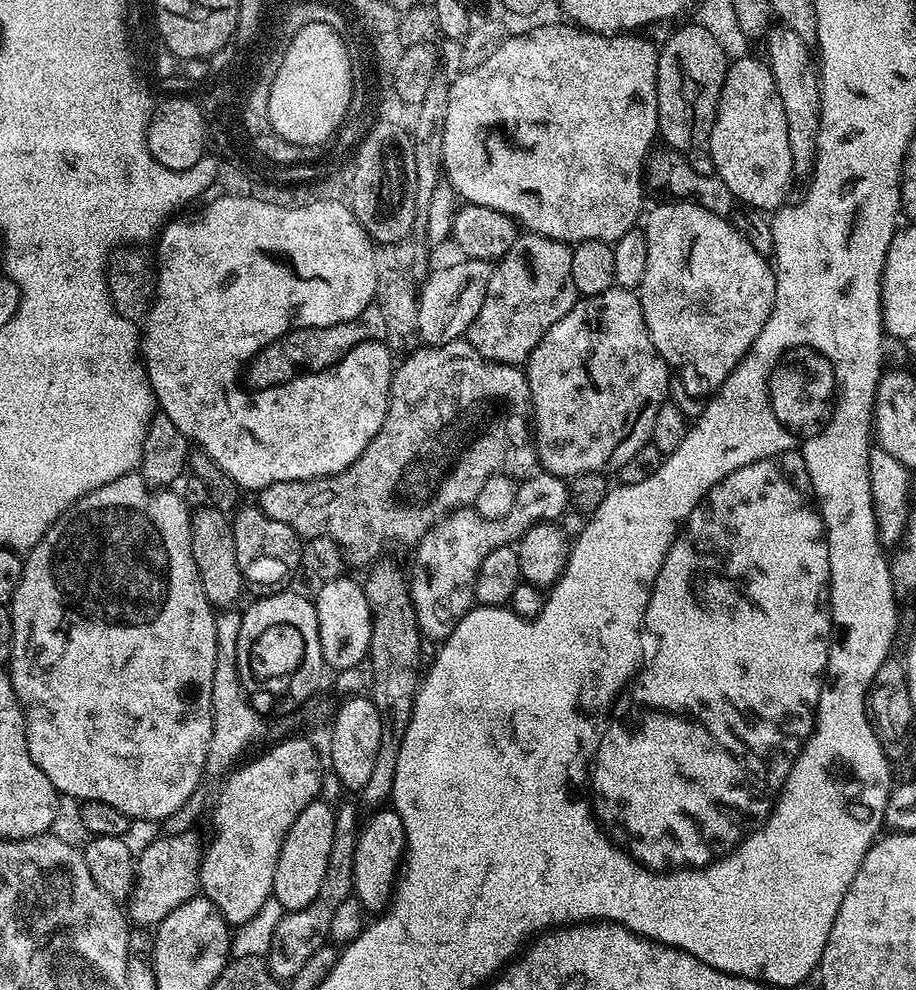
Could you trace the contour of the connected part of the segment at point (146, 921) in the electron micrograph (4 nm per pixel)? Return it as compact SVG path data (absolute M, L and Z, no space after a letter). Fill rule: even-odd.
M196 830L186 833L168 836L158 835L157 840L152 840L135 857L135 889L126 900L126 915L133 925L141 929L148 930L157 924L161 924L171 912L178 910L187 900L200 892L200 864L204 861L205 841L200 841L200 836Z

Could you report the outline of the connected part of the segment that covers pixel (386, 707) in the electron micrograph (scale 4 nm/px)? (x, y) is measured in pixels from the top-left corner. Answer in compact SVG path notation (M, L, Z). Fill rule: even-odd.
M381 558L373 564L373 566L369 569L368 578L363 581L364 585L364 593L367 596L367 601L370 603L370 610L371 610L371 646L369 648L369 659L368 659L368 666L372 668L372 692L370 691L370 698L375 702L375 708L378 710L378 714L380 717L383 718L383 726L382 726L382 742L378 748L377 757L374 762L373 772L370 773L370 779L366 782L366 786L364 786L359 794L358 798L362 800L363 804L368 807L368 810L376 810L380 807L383 807L391 797L392 790L393 790L393 780L394 780L394 772L397 770L397 758L398 758L398 750L400 749L400 737L404 734L406 730L406 726L409 725L410 714L413 713L413 702L416 700L416 694L419 692L419 681L420 675L422 672L422 664L420 668L420 640L422 641L420 631L419 631L419 624L416 621L416 612L413 609L412 604L412 597L411 597L411 589L407 579L404 578L401 572L398 570L397 564L392 560L387 560L387 558Z

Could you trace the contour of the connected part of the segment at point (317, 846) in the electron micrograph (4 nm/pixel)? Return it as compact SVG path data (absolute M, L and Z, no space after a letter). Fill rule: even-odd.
M317 799L294 818L294 826L286 834L282 842L282 850L278 854L278 866L274 866L274 886L272 896L281 904L284 912L302 910L318 898L318 890L322 890L322 882L326 878L326 866L330 862L330 854L334 846L334 822L336 813L333 805Z

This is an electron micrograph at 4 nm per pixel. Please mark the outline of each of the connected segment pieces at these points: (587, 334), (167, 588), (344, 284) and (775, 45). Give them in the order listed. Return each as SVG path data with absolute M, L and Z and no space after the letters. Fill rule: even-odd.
M614 286L597 296L586 296L577 299L575 306L570 310L570 314L566 314L566 318L558 318L558 322L554 322L554 326L550 326L550 330L546 330L542 342L538 342L538 346L534 346L534 350L526 361L528 389L532 395L530 416L534 421L534 443L539 467L543 471L561 478L575 478L591 472L619 473L620 468L628 459L637 450L642 450L642 446L652 439L654 417L658 415L658 410L669 399L668 382L670 373L668 372L670 372L670 365L664 361L662 354L658 354L658 350L650 338L650 330L646 326L646 318L640 305L640 298L635 291Z
M139 471L128 472L71 504L50 525L46 534L23 557L22 582L10 605L12 613L12 685L24 710L24 729L28 739L30 758L50 778L61 797L73 796L76 802L93 800L106 802L133 821L163 822L201 787L205 779L208 747L212 730L211 687L214 686L217 613L202 590L202 578L194 562L190 546L192 518L190 508L172 490L153 490Z
M238 194L238 196L220 197L215 202L214 208L210 204L206 205L204 212L198 213L193 220L173 218L164 225L159 233L158 271L155 273L158 278L158 299L156 299L156 312L150 313L150 327L147 328L142 341L142 359L144 361L144 370L148 373L148 381L152 387L152 392L156 395L157 405L162 409L163 415L170 418L170 422L178 420L178 416L182 414L180 408L190 406L190 402L194 402L192 396L196 396L194 394L196 388L192 388L192 384L194 382L198 384L198 376L220 376L220 392L224 392L226 400L245 399L248 400L248 404L252 404L252 400L256 400L253 393L245 391L243 387L239 388L236 385L235 378L230 374L231 368L240 368L244 364L242 357L247 356L252 360L253 357L259 355L261 349L267 348L272 341L281 339L292 329L326 327L333 326L334 323L338 322L350 322L351 319L358 318L376 300L378 252L367 230L360 227L356 215L347 211L343 204L328 207L328 204L323 202L308 210L296 210L293 212L293 217L286 210L268 208L266 203L257 203L245 194Z
M772 26L768 29L766 45L768 44L768 56L766 63L772 70L772 77L776 88L782 98L782 110L786 112L786 130L790 134L790 158L792 170L797 177L807 177L816 163L816 135L820 129L820 77L814 58L808 54L809 45L800 37L783 26Z

